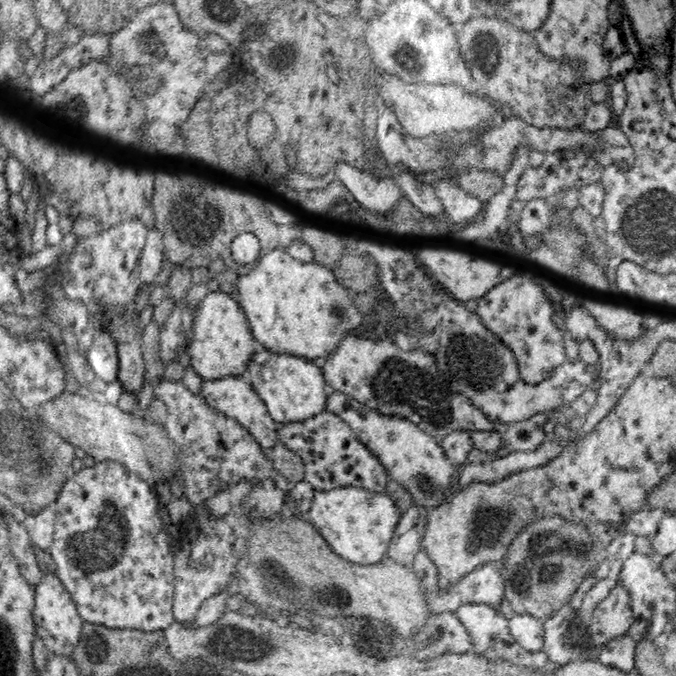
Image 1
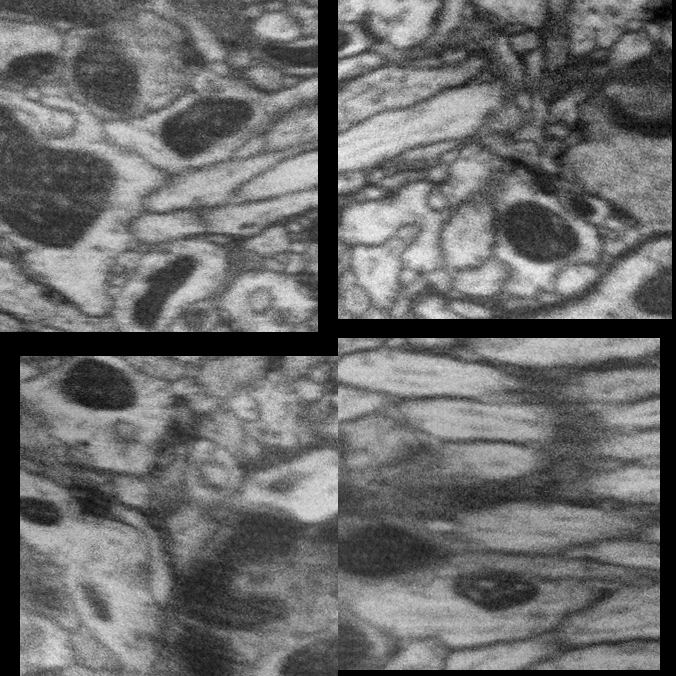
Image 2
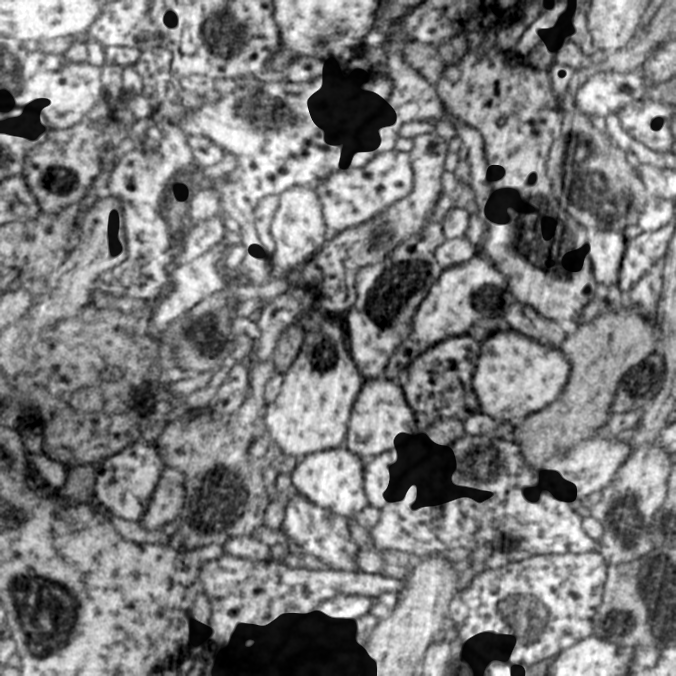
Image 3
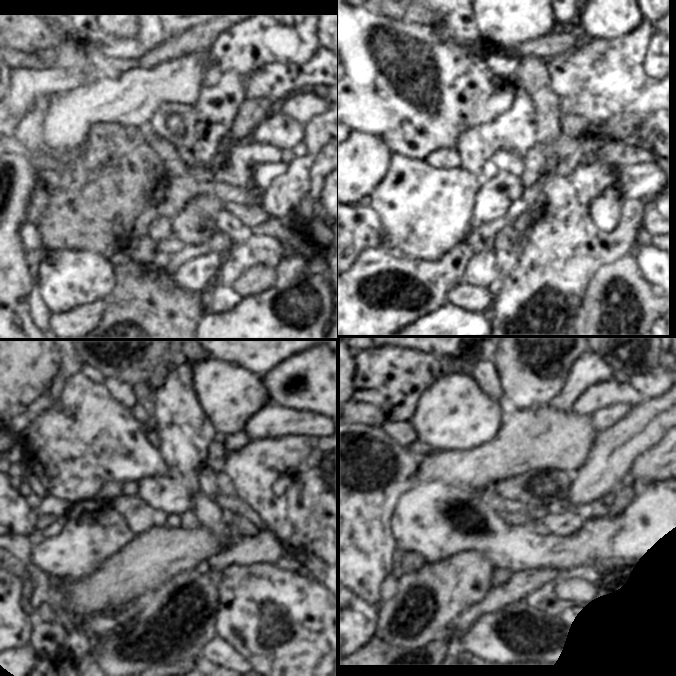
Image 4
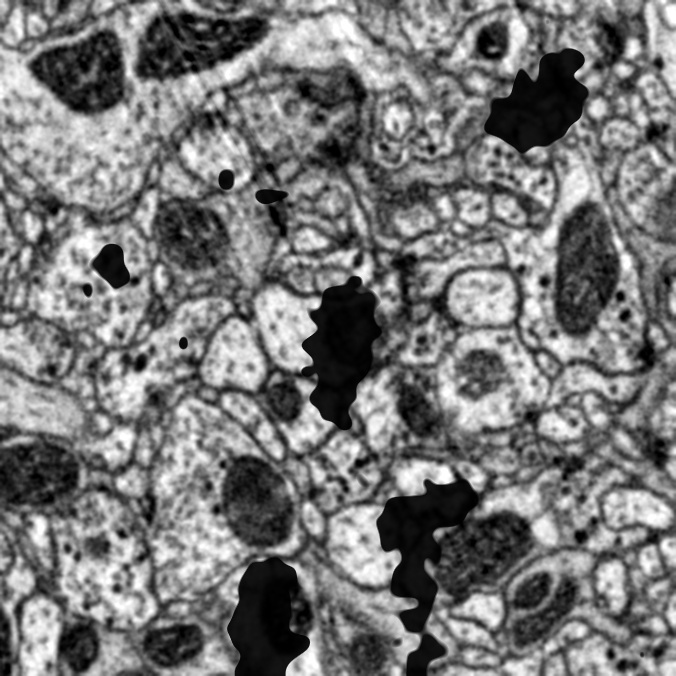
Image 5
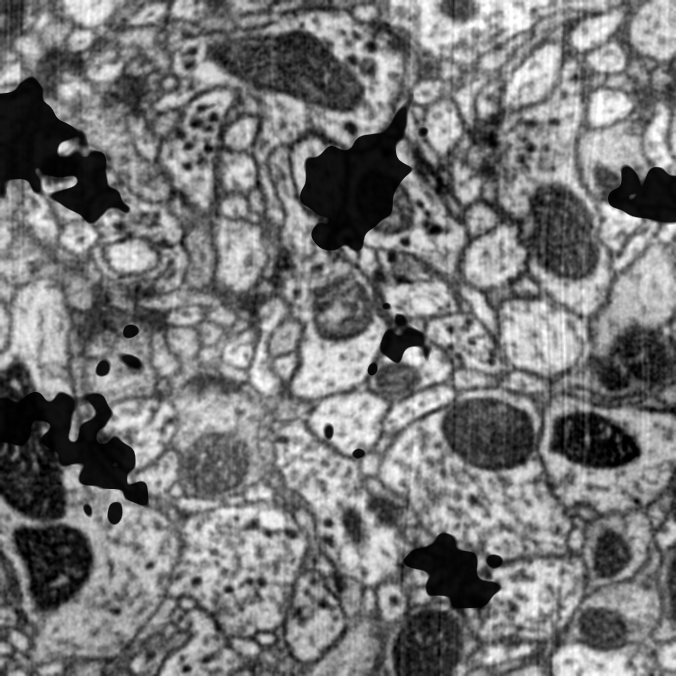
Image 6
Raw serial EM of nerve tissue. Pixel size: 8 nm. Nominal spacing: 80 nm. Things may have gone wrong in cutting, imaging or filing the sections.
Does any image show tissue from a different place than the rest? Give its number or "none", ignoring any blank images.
2

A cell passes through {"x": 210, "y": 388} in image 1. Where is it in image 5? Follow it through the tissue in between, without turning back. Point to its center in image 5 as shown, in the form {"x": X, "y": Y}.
{"x": 246, "y": 410}

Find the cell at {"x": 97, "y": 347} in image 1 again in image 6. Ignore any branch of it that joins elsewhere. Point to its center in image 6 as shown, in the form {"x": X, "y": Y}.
{"x": 349, "y": 531}

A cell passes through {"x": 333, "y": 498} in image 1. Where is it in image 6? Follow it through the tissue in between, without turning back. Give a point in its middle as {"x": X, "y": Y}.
{"x": 538, "y": 337}

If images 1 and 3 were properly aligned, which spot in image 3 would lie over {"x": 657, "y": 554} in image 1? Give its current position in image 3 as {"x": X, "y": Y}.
{"x": 586, "y": 71}

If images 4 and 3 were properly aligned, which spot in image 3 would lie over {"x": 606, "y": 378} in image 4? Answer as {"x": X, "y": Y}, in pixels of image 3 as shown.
{"x": 626, "y": 240}

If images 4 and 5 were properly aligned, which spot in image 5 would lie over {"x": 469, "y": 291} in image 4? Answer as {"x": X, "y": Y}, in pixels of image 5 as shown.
{"x": 466, "y": 467}

